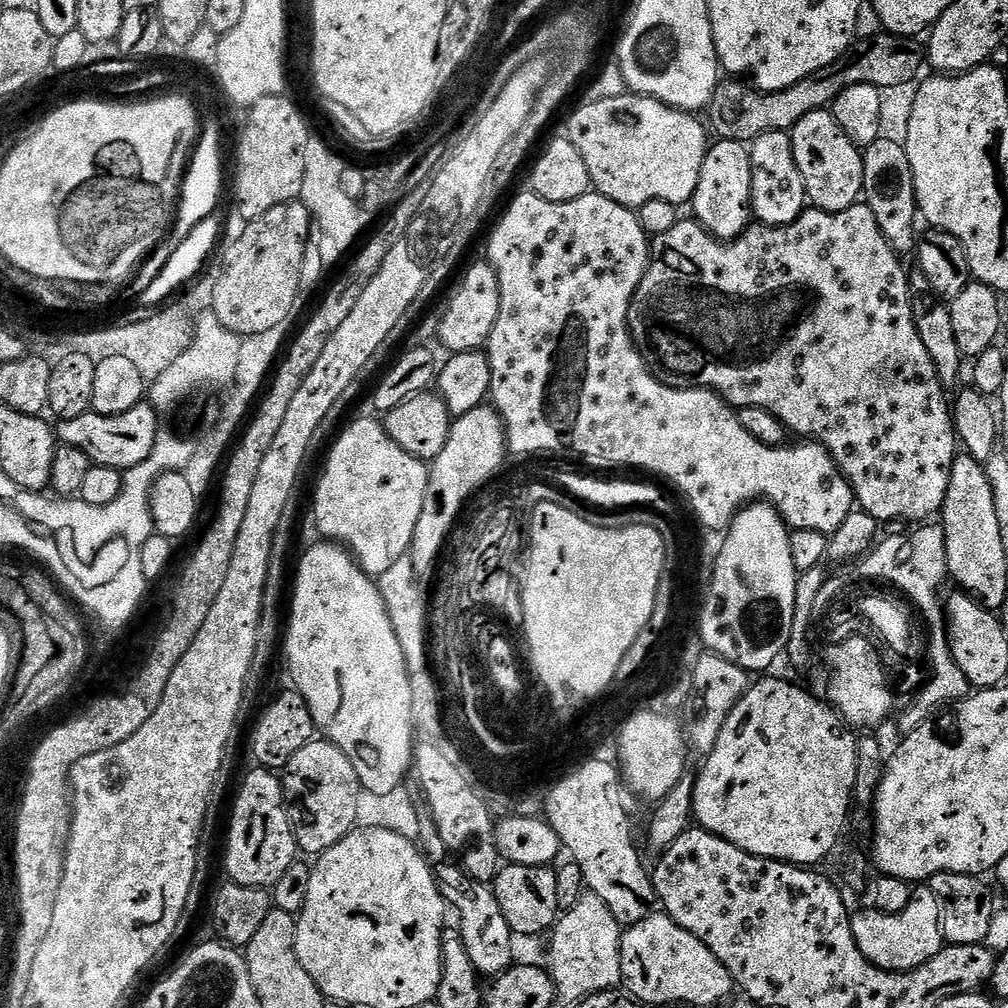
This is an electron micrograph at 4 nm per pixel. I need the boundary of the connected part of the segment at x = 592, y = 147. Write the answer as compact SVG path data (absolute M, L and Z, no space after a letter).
M625 94L618 98L584 102L581 108L574 109L568 116L566 138L574 142L578 154L582 154L582 162L586 162L586 170L590 170L592 188L606 198L633 210L639 210L646 202L654 202L654 198L684 206L691 201L698 186L702 162L710 147L709 129L703 119L696 119L700 118L649 96Z

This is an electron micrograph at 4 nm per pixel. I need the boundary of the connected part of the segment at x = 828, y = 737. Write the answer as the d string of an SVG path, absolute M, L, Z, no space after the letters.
M760 678L760 680L751 685L748 691L744 693L744 697L736 703L734 706L734 710L729 714L726 718L726 722L722 726L722 734L718 734L718 742L714 742L714 750L710 750L704 757L704 765L700 768L700 776L697 775L695 777L696 785L694 786L694 798L692 799L692 814L695 820L695 823L699 825L699 827L705 828L706 830L710 830L714 835L721 836L722 838L726 838L726 842L730 842L734 846L738 846L742 850L746 850L750 854L754 854L755 856L761 856L762 858L766 858L767 860L782 860L785 864L794 864L797 866L816 866L819 860L824 860L828 855L831 854L832 851L836 848L836 843L840 840L840 835L844 832L844 823L848 820L848 807L853 807L853 788L855 786L855 754L856 754L856 742L857 737L854 735L853 729L849 727L846 723L843 715L831 703L819 700L816 696L811 696L810 693L807 692L804 688L799 688L796 684L791 684L788 680L764 680L768 678Z

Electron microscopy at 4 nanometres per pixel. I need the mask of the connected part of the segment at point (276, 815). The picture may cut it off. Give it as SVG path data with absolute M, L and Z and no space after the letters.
M259 766L253 767L253 772L248 772L244 776L244 781L240 784L240 789L236 792L236 801L232 804L232 821L228 824L228 841L224 844L224 868L228 871L227 879L234 884L242 886L254 886L255 888L271 889L273 884L278 882L278 878L282 878L282 874L286 874L286 870L290 870L290 866L297 863L298 849L296 847L296 833L292 831L292 821L288 814L286 801L284 799L284 786L281 777L275 771Z

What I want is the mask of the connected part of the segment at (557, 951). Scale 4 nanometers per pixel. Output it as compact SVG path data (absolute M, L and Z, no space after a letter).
M584 894L572 909L565 911L551 929L548 960L556 995L568 1006L585 1000L596 992L607 992L621 983L620 937L622 926L610 914L606 902L591 894Z

